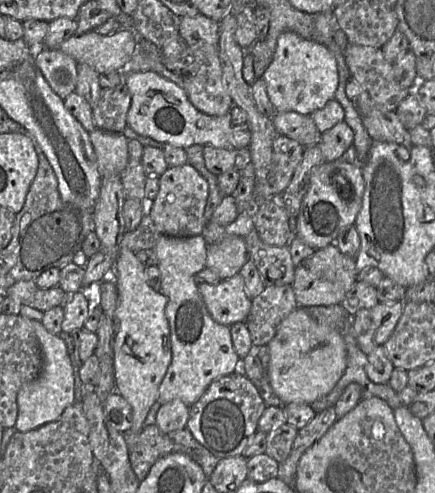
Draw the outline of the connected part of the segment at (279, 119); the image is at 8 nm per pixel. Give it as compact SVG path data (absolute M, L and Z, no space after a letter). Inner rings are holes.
M275 112L272 117L275 131L299 142L305 148L318 145L322 133L317 129L311 115L298 112Z

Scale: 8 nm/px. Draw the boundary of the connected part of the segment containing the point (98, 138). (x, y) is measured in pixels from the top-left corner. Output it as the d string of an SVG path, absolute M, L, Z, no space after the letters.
M96 128L90 132L99 172L104 176L121 175L129 161L128 138L124 133Z

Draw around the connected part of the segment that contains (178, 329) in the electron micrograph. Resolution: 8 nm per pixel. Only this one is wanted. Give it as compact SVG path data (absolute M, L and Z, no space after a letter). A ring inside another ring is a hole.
M161 234L152 249L158 259L161 272L161 293L167 299L166 318L170 328L172 360L159 386L158 402L168 403L174 399L183 401L189 407L197 402L213 380L234 373L240 367L242 359L234 350L230 326L216 322L208 312L198 291L195 275L206 267L207 243L200 235L192 237L172 237Z

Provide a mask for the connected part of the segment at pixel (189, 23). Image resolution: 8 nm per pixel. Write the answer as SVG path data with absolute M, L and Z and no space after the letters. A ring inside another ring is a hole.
M199 13L194 17L180 17L179 35L188 46L194 45L218 45L219 22Z

